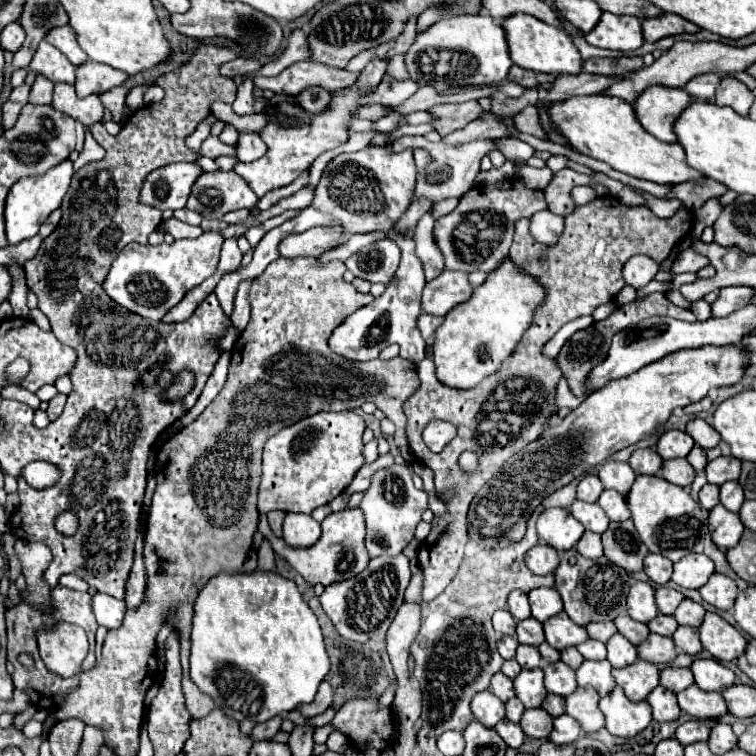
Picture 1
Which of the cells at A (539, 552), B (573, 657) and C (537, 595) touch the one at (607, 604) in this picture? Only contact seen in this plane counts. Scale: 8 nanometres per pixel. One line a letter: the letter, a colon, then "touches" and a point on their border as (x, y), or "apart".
A: touches (559, 563)
B: apart
C: touches (559, 596)

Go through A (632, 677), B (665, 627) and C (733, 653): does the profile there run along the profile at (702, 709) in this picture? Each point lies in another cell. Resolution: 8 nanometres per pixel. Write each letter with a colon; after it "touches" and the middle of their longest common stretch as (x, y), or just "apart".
A: apart
B: apart
C: apart

